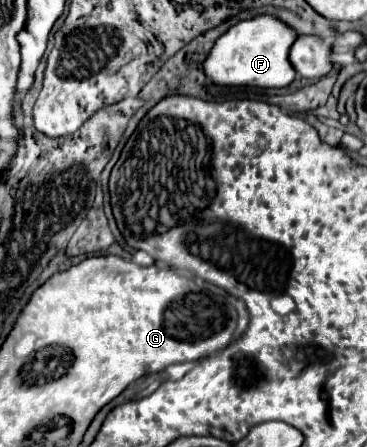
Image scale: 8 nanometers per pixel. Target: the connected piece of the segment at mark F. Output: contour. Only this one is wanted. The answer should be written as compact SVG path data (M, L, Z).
M257 16L241 20L215 42L207 60L203 62L203 72L217 86L285 88L297 76L291 62L287 62L289 48L295 42L295 38L297 38L295 30L275 20L273 16Z

